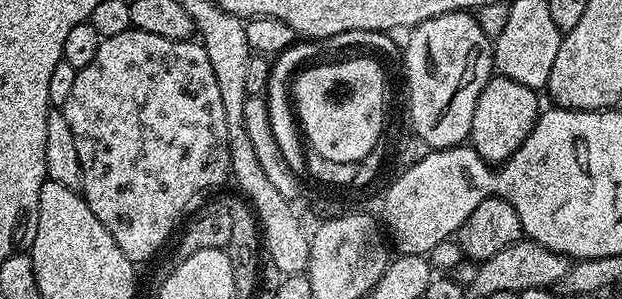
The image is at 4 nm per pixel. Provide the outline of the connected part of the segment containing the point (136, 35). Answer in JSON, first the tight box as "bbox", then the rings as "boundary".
{"bbox":[63,27,230,263],"boundary":[[[131,27],[123,31],[123,35],[111,35],[99,43],[99,51],[95,51],[95,59],[77,71],[75,83],[71,87],[71,95],[67,95],[67,103],[63,112],[71,131],[75,135],[75,148],[79,150],[79,167],[81,168],[81,188],[87,207],[95,211],[95,219],[107,227],[111,239],[119,243],[119,251],[127,255],[134,263],[149,261],[165,245],[165,240],[173,233],[177,220],[185,213],[189,200],[204,189],[213,189],[224,181],[230,180],[229,144],[227,143],[227,115],[223,115],[223,98],[219,95],[219,83],[215,83],[215,71],[211,71],[211,59],[207,59],[205,46],[196,40],[176,41],[165,39],[160,35],[148,34],[147,31]]]}

